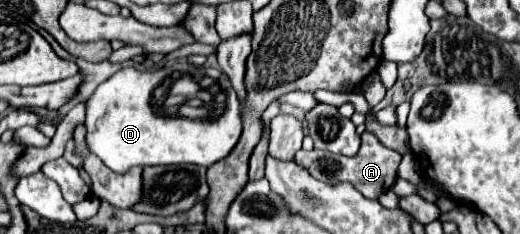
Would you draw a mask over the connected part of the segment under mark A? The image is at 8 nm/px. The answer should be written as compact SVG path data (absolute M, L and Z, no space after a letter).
M364 131L362 149L356 157L342 157L342 155L334 155L334 153L328 153L328 151L316 151L316 149L312 149L312 151L300 149L294 157L294 161L298 165L302 165L312 177L316 177L320 181L326 181L326 183L348 181L368 199L378 199L380 193L384 193L386 189L390 189L394 185L396 169L400 165L400 159L402 159L402 155L398 151L384 147L380 143L380 139L370 131Z

